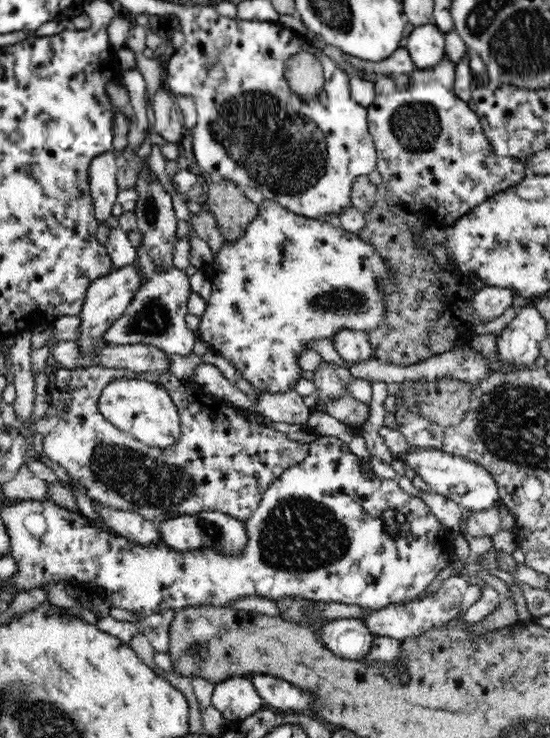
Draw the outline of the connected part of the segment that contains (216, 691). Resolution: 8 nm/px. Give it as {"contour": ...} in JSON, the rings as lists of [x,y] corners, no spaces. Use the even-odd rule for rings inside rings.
{"contour":[[[253,675],[230,677],[214,684],[210,705],[229,721],[238,721],[265,707],[253,681]]]}

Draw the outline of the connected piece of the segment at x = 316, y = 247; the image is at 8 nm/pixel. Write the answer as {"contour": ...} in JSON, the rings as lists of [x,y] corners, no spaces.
{"contour":[[[263,200],[259,204],[258,218],[250,224],[246,233],[244,238],[235,242],[234,246],[225,242],[222,250],[214,254],[214,260],[203,266],[202,271],[212,280],[213,289],[211,297],[207,300],[205,311],[202,313],[199,329],[196,332],[199,335],[198,338],[225,357],[236,368],[236,373],[242,373],[257,390],[284,392],[301,377],[302,370],[297,364],[297,353],[309,348],[308,343],[310,341],[320,338],[330,339],[330,336],[338,328],[344,328],[344,326],[366,331],[366,328],[378,324],[382,307],[380,307],[378,295],[374,291],[374,278],[382,272],[382,261],[380,261],[378,253],[374,253],[374,247],[360,240],[356,233],[346,231],[334,222],[293,213],[272,201]]]}

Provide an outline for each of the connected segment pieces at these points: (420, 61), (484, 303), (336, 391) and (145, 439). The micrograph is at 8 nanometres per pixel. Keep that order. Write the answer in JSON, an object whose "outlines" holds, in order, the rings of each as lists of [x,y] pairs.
{"outlines":[[[[432,23],[415,28],[407,37],[406,45],[413,70],[432,70],[441,65],[441,62],[447,58],[444,42],[446,38]]],[[[485,286],[475,296],[475,307],[477,312],[487,320],[494,320],[500,316],[516,296],[515,288],[511,286]]],[[[323,361],[314,371],[314,384],[320,396],[316,410],[324,411],[324,402],[328,396],[338,397],[344,394],[345,385],[352,379],[348,369],[338,362]]],[[[155,376],[112,378],[100,392],[97,407],[110,425],[130,434],[142,445],[164,449],[174,448],[182,442],[184,427],[178,407],[172,393],[161,382],[157,382]]]]}

